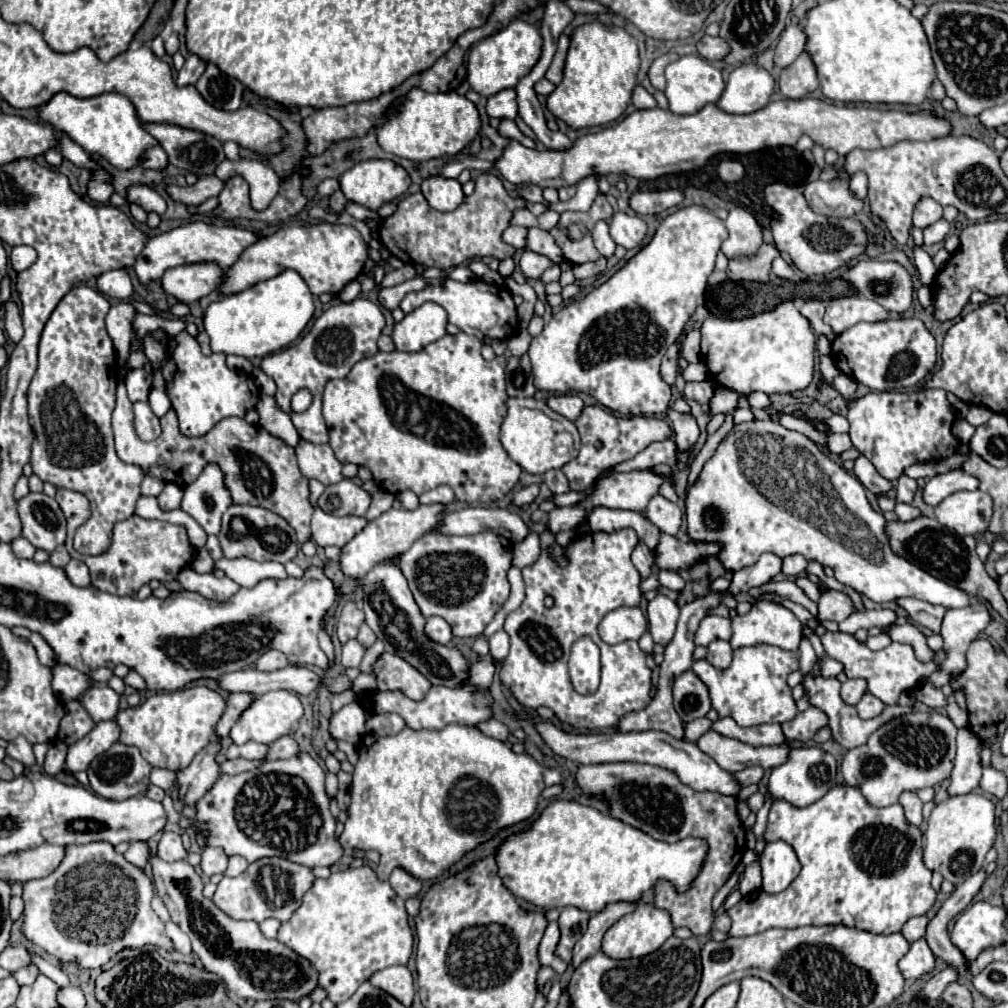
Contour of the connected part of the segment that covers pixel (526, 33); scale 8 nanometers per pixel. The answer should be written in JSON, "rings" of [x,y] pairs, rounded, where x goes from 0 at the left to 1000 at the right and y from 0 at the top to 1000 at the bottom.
{"rings":[[[512,18],[496,32],[476,40],[464,54],[464,81],[478,95],[490,95],[500,87],[510,87],[518,75],[522,75],[536,58],[538,36],[524,22]]]}

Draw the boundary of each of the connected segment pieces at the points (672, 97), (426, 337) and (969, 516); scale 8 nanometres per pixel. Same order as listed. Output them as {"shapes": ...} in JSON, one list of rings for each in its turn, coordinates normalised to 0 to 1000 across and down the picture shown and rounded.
{"shapes":[[[[677,56],[671,62],[665,62],[661,65],[661,81],[663,81],[663,85],[661,85],[659,93],[661,93],[661,97],[665,101],[665,109],[669,113],[690,113],[700,103],[710,101],[718,89],[716,71],[694,56]]],[[[423,300],[417,306],[403,312],[389,325],[389,337],[393,347],[413,349],[419,343],[442,333],[442,308],[431,300]]],[[[974,486],[942,490],[929,504],[929,516],[952,532],[976,530],[984,516],[984,494]]]]}

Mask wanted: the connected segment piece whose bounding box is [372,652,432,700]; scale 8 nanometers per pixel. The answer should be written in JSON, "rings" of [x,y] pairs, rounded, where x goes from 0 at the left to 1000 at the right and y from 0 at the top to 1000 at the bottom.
{"rings":[[[379,647],[373,653],[369,669],[373,671],[375,685],[397,685],[411,694],[419,694],[429,681],[409,659],[387,647]]]}

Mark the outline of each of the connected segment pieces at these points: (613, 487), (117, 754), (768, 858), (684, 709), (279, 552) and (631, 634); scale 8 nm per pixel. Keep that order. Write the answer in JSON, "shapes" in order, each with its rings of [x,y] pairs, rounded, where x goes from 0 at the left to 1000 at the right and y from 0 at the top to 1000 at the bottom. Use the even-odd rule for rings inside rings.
{"shapes":[[[[647,464],[627,466],[621,470],[611,468],[603,474],[591,476],[591,488],[583,496],[575,498],[575,502],[581,504],[581,510],[585,510],[585,506],[591,502],[639,508],[641,500],[653,490],[659,478],[667,480],[667,472],[651,470]]],[[[115,736],[109,744],[105,744],[103,748],[99,748],[87,762],[87,772],[89,772],[89,782],[109,794],[125,794],[137,788],[145,786],[145,780],[149,780],[147,768],[149,768],[151,760],[139,750],[135,740],[125,740]]],[[[762,835],[756,845],[756,883],[772,887],[794,867],[794,855],[780,835]]],[[[687,665],[675,669],[669,675],[669,702],[677,716],[696,712],[706,702],[700,679]]],[[[230,500],[220,512],[220,526],[216,530],[222,554],[250,554],[254,558],[278,558],[284,560],[296,548],[296,538],[290,522],[276,510],[258,502],[236,502]]],[[[615,601],[597,613],[593,627],[601,639],[615,639],[621,635],[635,635],[641,621],[643,615],[633,601]]]]}

